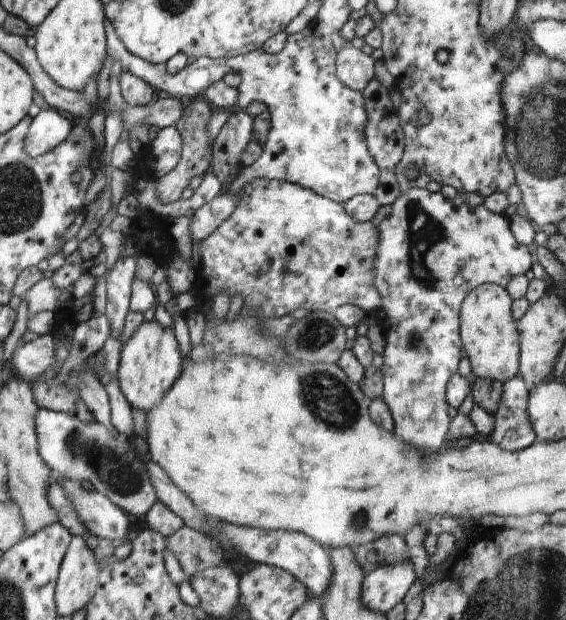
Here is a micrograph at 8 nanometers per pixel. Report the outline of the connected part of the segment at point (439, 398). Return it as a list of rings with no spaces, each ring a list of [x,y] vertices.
[[[413,187],[397,197],[389,216],[378,224],[374,285],[380,294],[385,318],[391,322],[389,332],[385,332],[386,345],[382,352],[382,398],[392,414],[394,433],[423,455],[433,455],[443,442],[448,442],[446,386],[461,360],[460,308],[465,295],[483,283],[504,287],[511,278],[525,275],[531,269],[531,251],[515,240],[509,223],[505,213],[493,213],[485,205],[471,208],[462,194],[449,200],[439,191],[432,193],[426,188]]]

